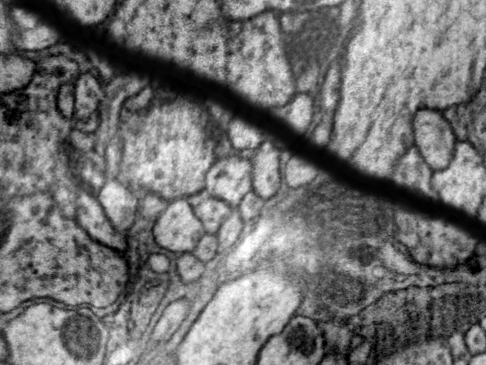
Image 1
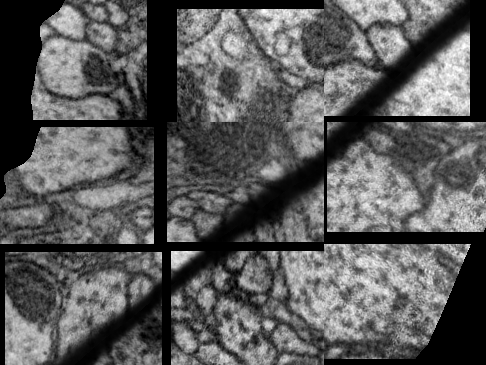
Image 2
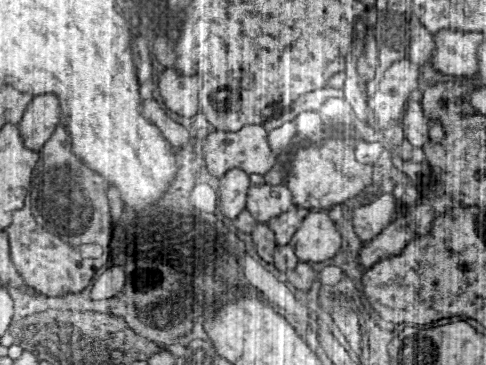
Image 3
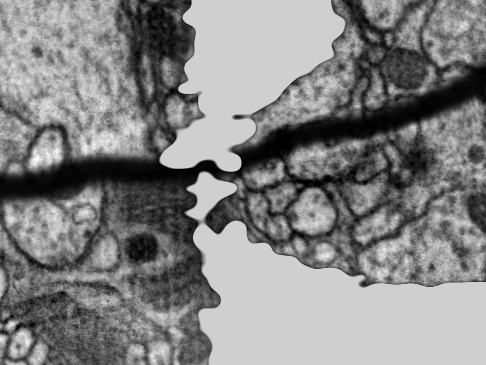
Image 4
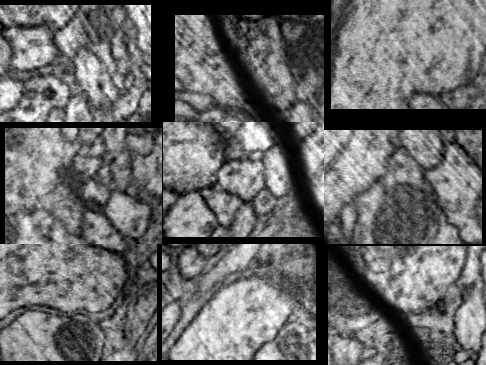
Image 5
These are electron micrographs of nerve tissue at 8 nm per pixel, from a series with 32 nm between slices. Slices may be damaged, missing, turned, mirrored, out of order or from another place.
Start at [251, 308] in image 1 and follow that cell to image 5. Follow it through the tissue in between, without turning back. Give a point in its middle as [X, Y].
[214, 355]

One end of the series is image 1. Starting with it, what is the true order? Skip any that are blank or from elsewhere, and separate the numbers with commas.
1, 5, 3, 4, 2

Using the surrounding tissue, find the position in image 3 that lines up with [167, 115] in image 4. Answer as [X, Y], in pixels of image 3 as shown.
[162, 89]

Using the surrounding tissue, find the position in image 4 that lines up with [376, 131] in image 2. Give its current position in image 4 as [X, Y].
[162, 78]

